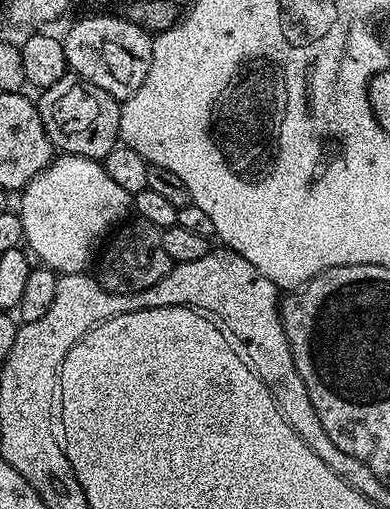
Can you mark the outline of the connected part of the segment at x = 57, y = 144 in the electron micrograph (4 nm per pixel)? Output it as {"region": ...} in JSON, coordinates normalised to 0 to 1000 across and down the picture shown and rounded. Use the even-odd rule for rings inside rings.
{"region":[[[172,141],[162,153],[144,157],[144,165],[115,171],[105,185],[108,194],[95,194],[92,200],[97,224],[108,232],[118,265],[128,269],[131,289],[141,297],[259,314],[277,306],[277,299],[287,299],[292,287],[305,285],[313,212],[300,191],[279,187],[267,175],[251,173],[246,165],[200,151],[187,141]]]}

